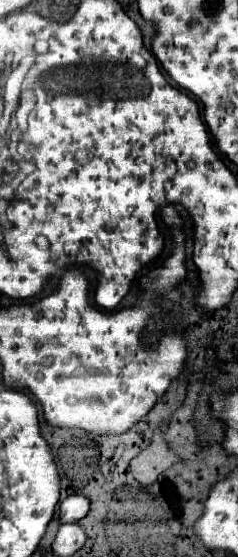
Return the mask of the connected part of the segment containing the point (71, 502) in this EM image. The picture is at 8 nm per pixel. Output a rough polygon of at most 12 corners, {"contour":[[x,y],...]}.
{"contour":[[67,496],[59,506],[61,522],[79,522],[89,512],[89,498]]}

